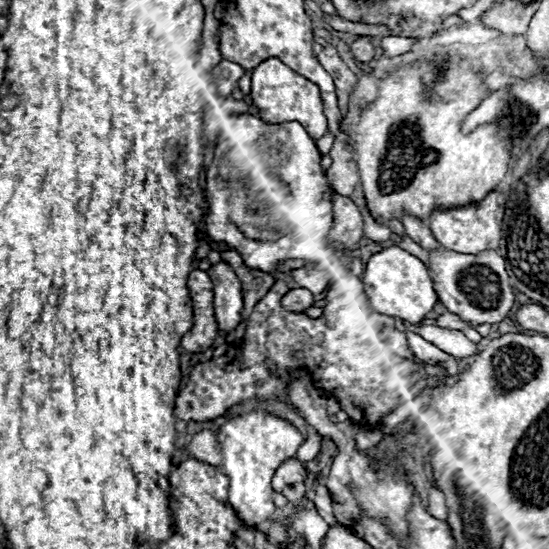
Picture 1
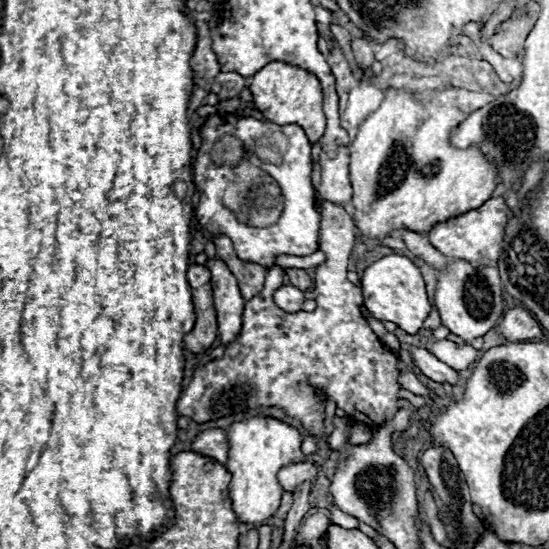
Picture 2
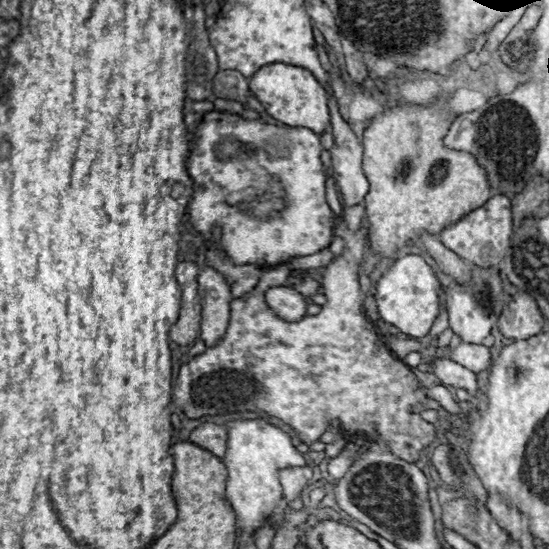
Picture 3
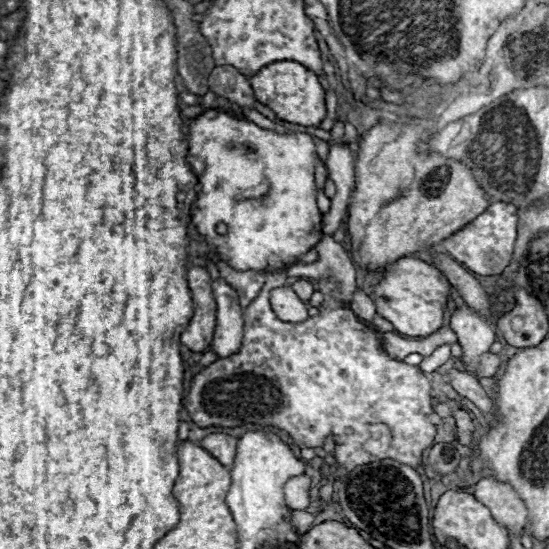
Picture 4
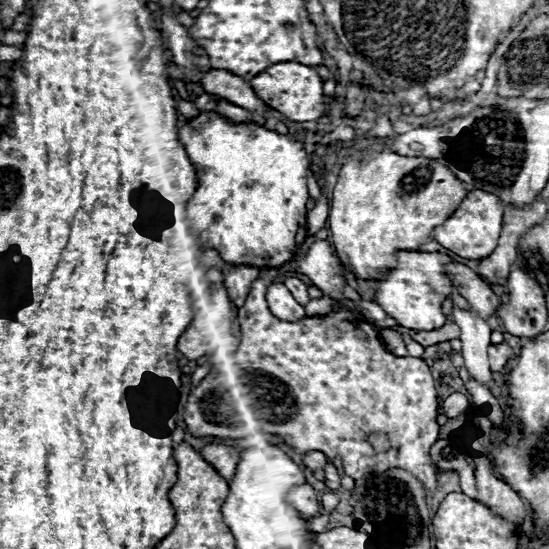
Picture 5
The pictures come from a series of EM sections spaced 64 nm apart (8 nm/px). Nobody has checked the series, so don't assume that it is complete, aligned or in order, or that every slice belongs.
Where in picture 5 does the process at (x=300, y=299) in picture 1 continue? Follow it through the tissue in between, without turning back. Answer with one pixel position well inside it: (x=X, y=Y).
(x=280, y=300)

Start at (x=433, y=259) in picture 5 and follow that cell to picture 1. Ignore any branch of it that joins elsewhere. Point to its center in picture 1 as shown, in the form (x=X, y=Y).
(x=399, y=283)

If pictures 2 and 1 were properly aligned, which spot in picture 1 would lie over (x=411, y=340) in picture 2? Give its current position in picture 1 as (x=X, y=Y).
(x=416, y=334)

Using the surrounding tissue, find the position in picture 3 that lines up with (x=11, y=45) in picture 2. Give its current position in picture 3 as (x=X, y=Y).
(x=23, y=47)

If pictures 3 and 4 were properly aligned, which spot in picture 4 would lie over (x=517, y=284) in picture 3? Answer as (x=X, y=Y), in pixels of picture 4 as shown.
(x=524, y=291)

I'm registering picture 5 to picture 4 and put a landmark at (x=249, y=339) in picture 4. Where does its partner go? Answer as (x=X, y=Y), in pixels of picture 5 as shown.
(x=245, y=336)

